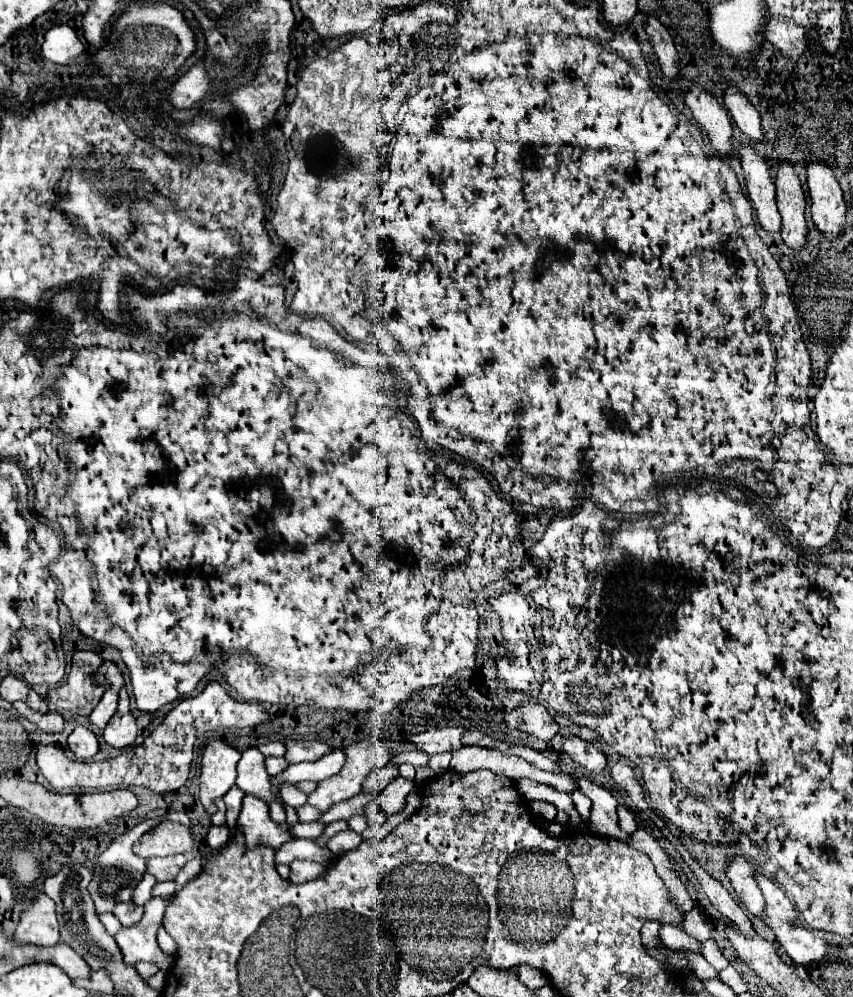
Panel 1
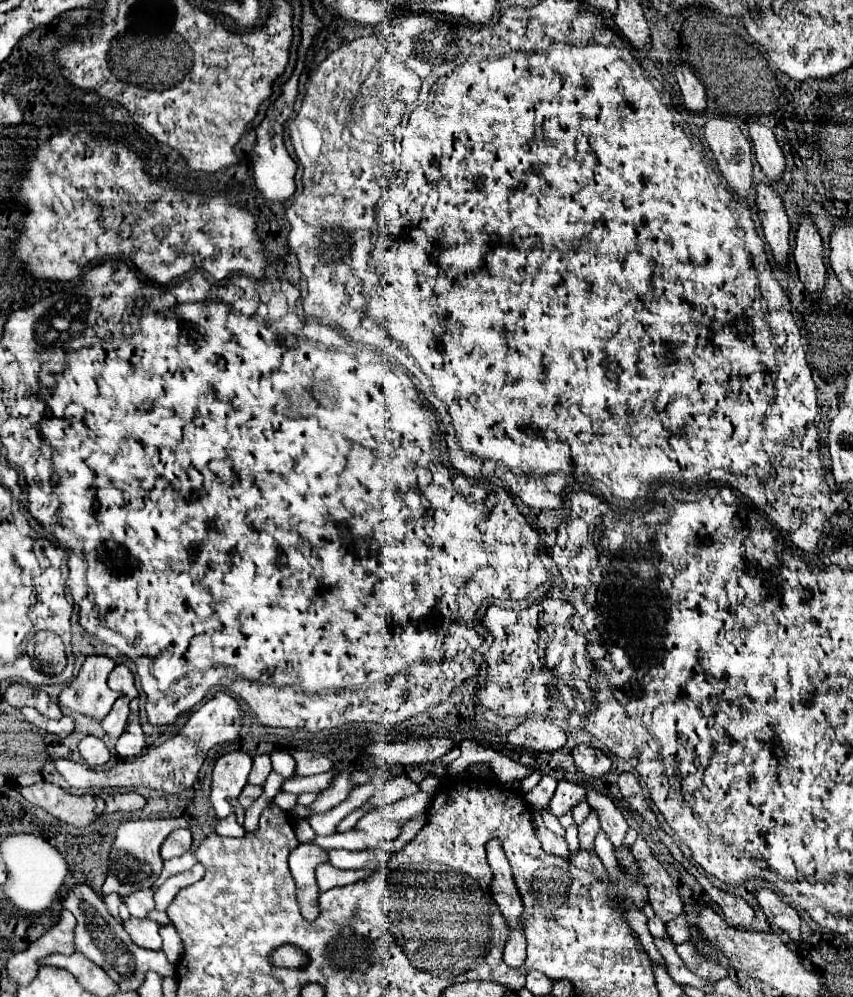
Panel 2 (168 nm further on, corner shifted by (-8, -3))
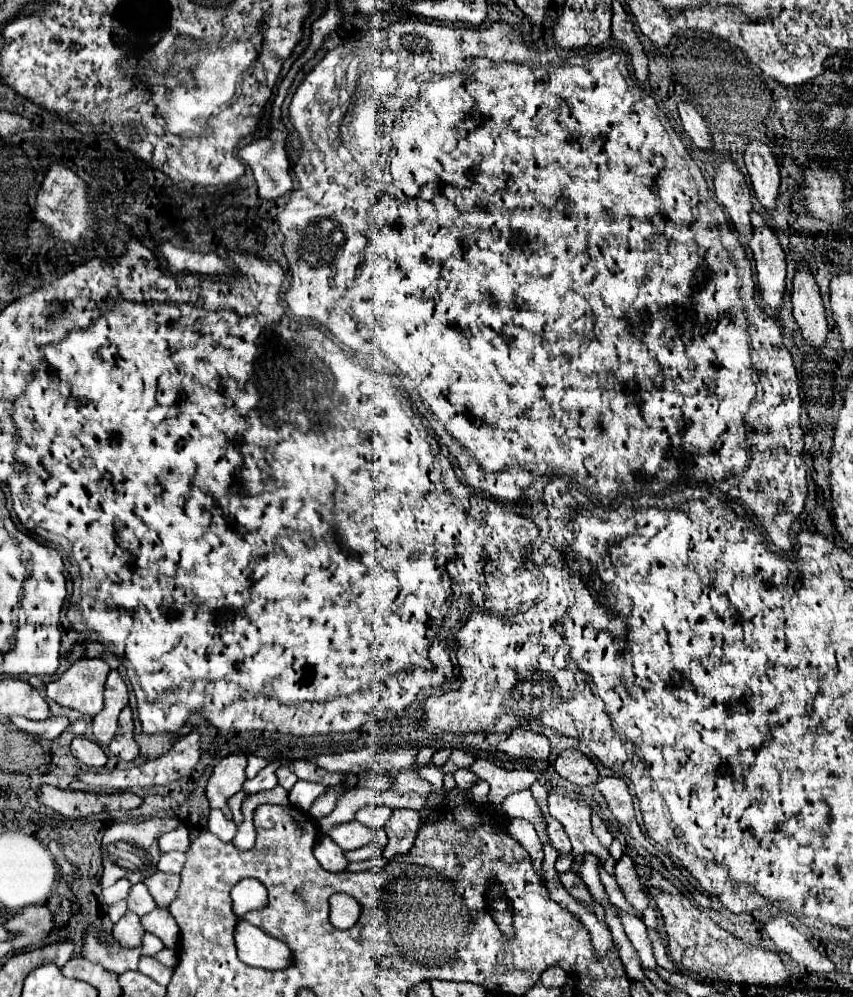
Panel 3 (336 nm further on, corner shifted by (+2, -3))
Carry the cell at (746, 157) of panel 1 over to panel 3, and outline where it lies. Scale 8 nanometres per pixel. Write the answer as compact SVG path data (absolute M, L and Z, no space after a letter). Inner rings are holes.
M752 210L752 238L750 248L756 260L756 274L762 300L770 306L782 304L782 294L786 288L786 254L778 242L778 234L770 228L764 218Z

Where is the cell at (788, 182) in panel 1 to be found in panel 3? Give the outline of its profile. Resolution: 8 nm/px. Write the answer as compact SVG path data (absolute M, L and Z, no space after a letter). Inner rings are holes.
M804 262L796 268L794 274L792 306L794 306L794 318L800 326L806 344L820 350L828 334L826 312L824 312L820 288L814 276L810 274L810 268Z

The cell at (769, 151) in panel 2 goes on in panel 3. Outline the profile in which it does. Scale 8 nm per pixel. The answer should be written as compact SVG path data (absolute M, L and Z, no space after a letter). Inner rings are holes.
M750 140L744 150L744 162L760 204L764 208L774 208L780 186L780 172L774 154L764 142Z

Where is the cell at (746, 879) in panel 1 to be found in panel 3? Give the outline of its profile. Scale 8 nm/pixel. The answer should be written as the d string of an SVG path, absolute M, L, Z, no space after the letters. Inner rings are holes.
M784 916L766 920L766 932L780 952L786 952L794 962L802 964L808 972L832 972L834 964L812 948L804 934L800 934Z

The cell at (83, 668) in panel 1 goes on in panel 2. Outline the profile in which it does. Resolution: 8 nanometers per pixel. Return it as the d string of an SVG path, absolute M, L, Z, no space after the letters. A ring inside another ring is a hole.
M88 656L78 676L62 688L58 696L60 706L98 720L106 718L118 698L118 692L112 692L106 684L114 666L116 662L108 656Z

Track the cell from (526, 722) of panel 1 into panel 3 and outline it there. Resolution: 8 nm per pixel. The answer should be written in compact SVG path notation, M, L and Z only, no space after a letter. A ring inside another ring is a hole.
M514 730L504 742L498 744L498 750L514 758L536 758L544 760L550 756L550 742L546 736L530 730Z

